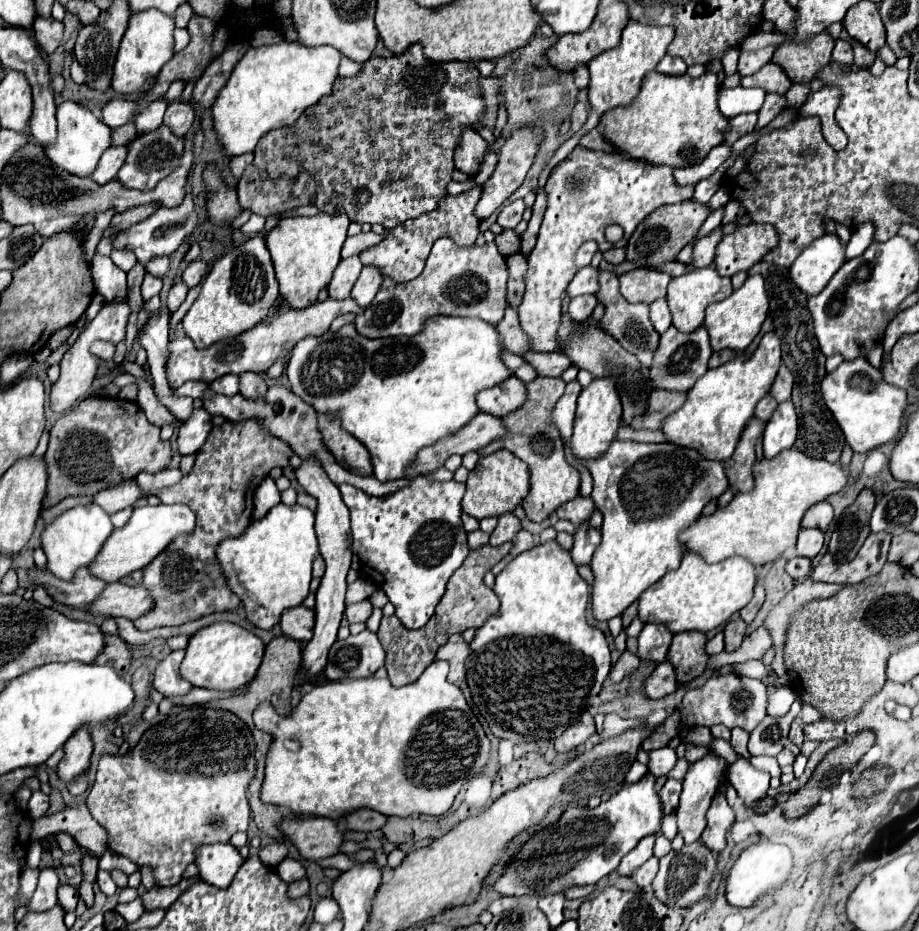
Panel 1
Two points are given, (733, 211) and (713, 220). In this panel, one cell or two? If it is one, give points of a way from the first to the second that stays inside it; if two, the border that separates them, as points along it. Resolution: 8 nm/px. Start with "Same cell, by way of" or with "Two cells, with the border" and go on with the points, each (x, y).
Two cells, with the border (722, 226), (721, 222), (724, 215), (723, 207)

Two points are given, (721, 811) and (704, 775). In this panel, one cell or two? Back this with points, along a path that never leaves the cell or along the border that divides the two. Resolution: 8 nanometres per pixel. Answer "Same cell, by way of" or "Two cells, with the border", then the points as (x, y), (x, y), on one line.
Two cells, with the border (700, 839), (704, 830), (704, 825), (706, 825), (707, 810), (711, 807), (711, 802), (717, 795), (717, 792), (720, 790), (720, 787), (725, 786)

